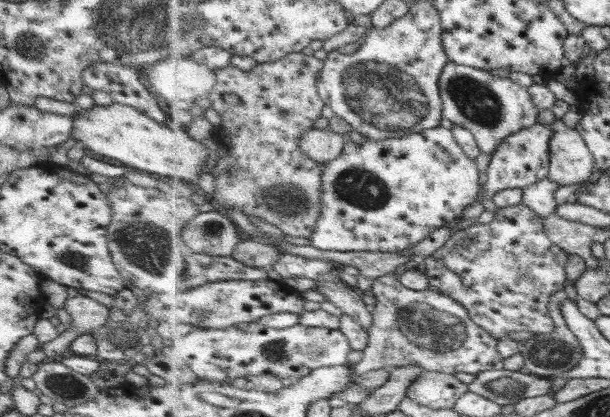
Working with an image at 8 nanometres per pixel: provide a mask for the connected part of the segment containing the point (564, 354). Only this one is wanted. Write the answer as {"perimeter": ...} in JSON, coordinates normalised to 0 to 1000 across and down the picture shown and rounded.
{"perimeter":[[[926,698],[905,707],[905,722],[900,739],[908,777],[911,779],[910,794],[895,801],[877,801],[856,827],[854,849],[859,859],[861,880],[870,897],[885,899],[902,909],[921,904],[925,894],[936,890],[936,885],[956,861],[956,830],[952,827],[949,811],[930,779],[921,748],[921,724],[925,724],[928,715],[930,703],[926,703]]]}

